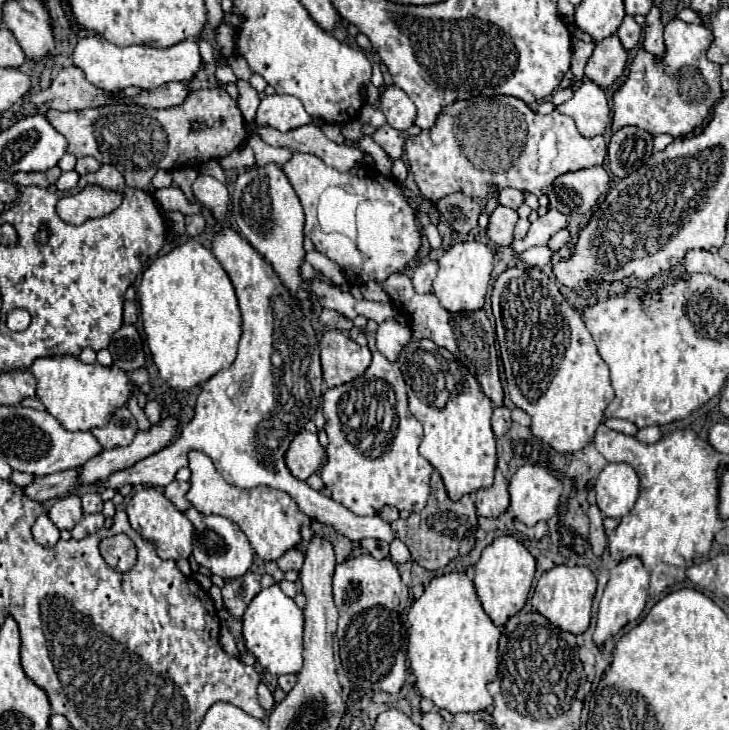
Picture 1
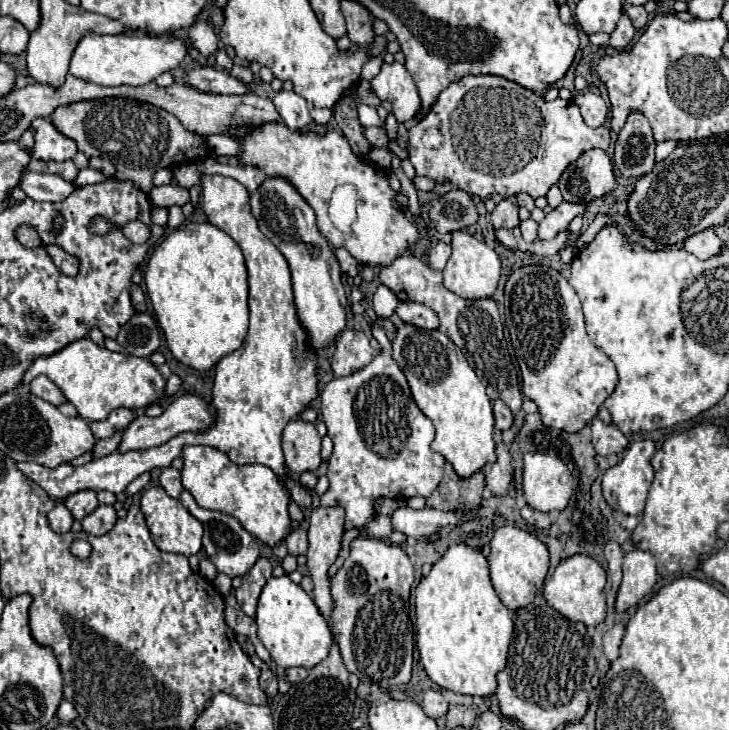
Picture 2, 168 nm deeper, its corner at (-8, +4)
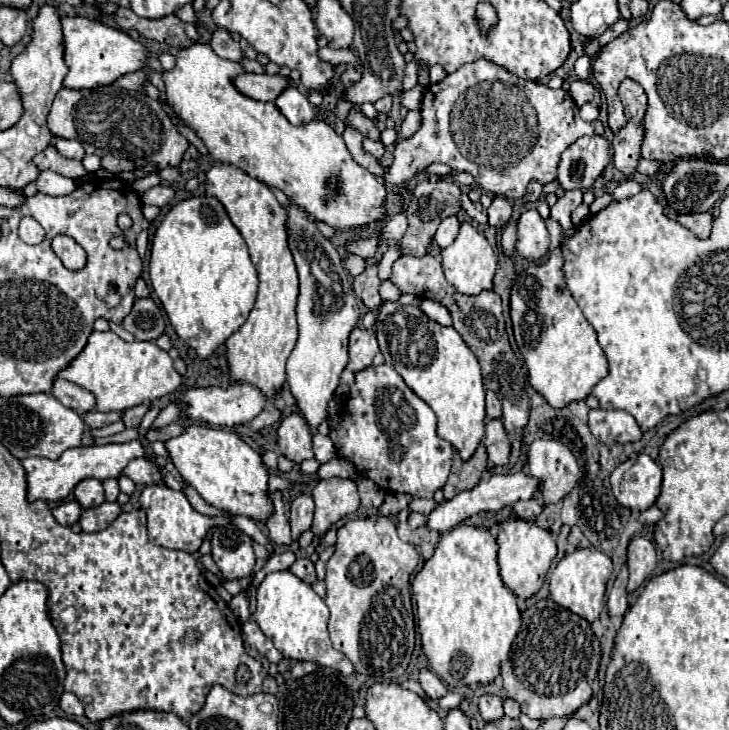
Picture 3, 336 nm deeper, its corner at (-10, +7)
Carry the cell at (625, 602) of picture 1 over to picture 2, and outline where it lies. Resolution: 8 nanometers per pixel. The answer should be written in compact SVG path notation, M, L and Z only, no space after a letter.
M632 549L624 555L624 579L620 585L620 591L616 593L614 609L618 613L626 611L630 605L638 605L654 587L658 573L656 573L656 561L650 553Z

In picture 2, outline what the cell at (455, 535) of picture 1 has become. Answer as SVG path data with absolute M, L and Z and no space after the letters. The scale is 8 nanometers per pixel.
M446 463L446 473L444 479L440 481L438 489L430 495L428 507L434 509L476 509L480 507L482 501L482 491L484 491L484 473L476 471L470 477L460 477L452 469L450 463Z

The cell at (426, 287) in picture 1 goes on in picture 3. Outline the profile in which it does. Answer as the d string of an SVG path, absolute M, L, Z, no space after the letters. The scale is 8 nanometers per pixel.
M450 216L450 218L442 220L442 224L438 226L438 232L436 232L436 236L434 236L434 242L436 242L442 250L448 248L448 246L456 240L458 228L460 228L460 220L458 220L456 216Z

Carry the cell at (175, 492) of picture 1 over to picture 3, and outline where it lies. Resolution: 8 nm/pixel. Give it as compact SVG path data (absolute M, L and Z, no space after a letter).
M138 458L138 460L132 460L128 466L126 466L126 472L124 472L130 480L134 480L136 484L160 484L164 480L162 472L158 466L150 464L146 458Z

